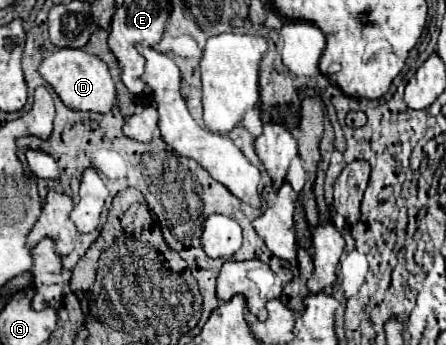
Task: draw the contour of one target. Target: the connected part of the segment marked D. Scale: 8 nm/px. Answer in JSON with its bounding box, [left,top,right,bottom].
[39,49,115,113]

